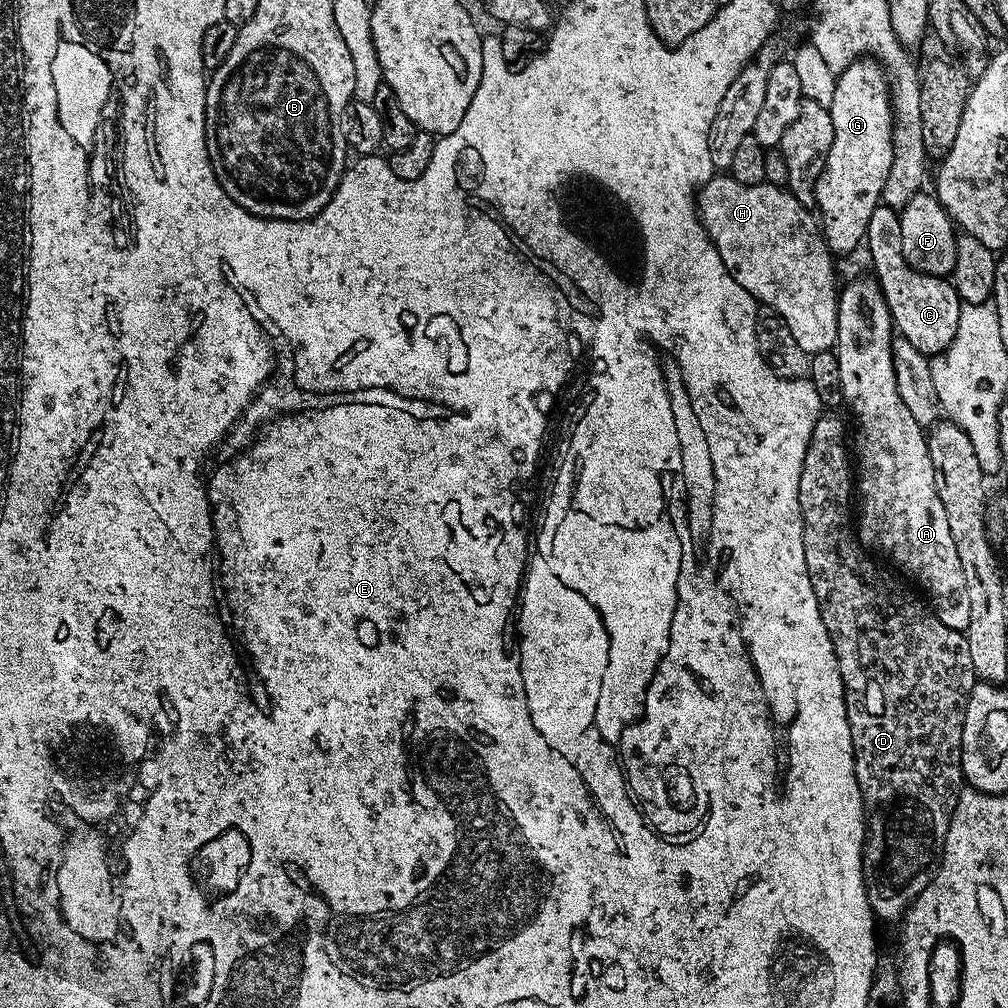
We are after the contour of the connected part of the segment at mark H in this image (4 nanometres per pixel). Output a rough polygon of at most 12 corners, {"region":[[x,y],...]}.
{"region":[[716,174],[695,199],[726,270],[809,354],[838,283],[787,188]]}

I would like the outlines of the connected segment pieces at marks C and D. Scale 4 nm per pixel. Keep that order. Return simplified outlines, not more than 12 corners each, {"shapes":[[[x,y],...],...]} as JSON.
{"shapes":[[[897,209],[870,214],[867,248],[895,331],[931,358],[958,334],[951,279],[902,254]],[[844,424],[798,502],[867,811],[899,921],[936,877],[968,699],[950,630],[853,527]]]}

